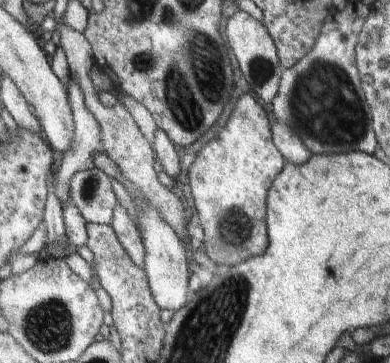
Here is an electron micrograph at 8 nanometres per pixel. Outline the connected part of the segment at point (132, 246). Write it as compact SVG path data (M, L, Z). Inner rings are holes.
M117 202L115 204L115 210L113 210L113 220L109 224L119 240L119 244L123 246L123 250L129 254L131 262L139 268L143 268L143 258L145 258L145 250L143 250L143 244L141 244L141 234L139 230L133 226L131 218L127 216L127 212L121 208L121 204Z

